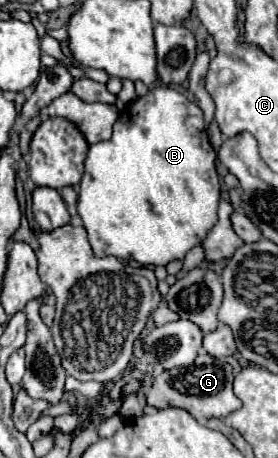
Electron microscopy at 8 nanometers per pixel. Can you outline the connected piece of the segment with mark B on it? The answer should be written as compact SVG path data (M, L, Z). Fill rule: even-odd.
M159 85L145 97L131 103L115 121L111 139L89 145L85 159L77 213L83 219L83 227L87 229L95 255L113 255L117 259L137 261L151 267L167 265L175 259L183 261L185 255L199 245L217 223L221 179L215 159L217 153L209 143L203 111L177 89Z

